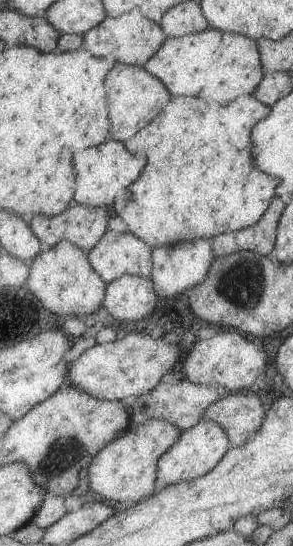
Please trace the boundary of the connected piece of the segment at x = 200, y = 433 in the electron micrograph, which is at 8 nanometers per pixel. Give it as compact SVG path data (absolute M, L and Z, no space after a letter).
M201 419L193 427L180 432L178 441L159 457L156 479L165 485L197 479L211 471L230 447L231 444L221 427Z

